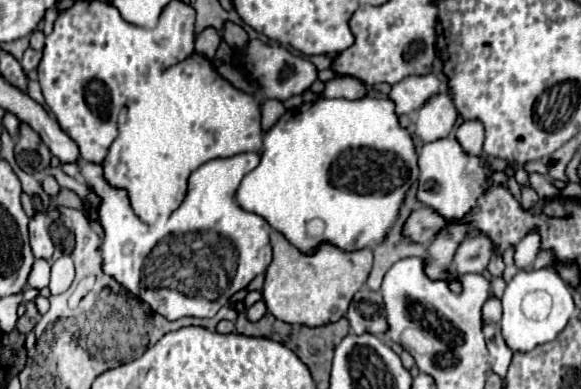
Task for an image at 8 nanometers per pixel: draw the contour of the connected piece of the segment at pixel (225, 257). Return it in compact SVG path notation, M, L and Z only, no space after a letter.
M257 153L207 161L189 175L185 199L169 221L161 227L149 227L133 213L127 191L111 187L103 177L101 165L83 161L79 165L81 175L101 199L99 223L103 237L99 251L103 273L169 321L181 317L213 317L271 263L271 225L263 217L243 211L235 201L241 179L257 165Z

